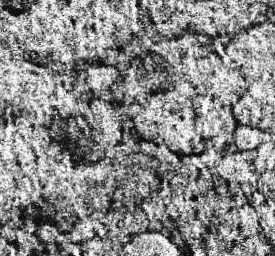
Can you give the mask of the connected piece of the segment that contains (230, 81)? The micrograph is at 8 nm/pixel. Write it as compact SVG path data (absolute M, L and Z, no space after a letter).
M181 35L171 41L155 43L145 55L145 61L133 63L127 69L123 81L125 95L125 113L133 121L133 129L143 137L159 145L165 145L169 151L181 153L201 153L201 151L223 151L231 141L237 121L233 117L233 105L245 95L245 79L231 69L221 57L209 53L193 35Z

